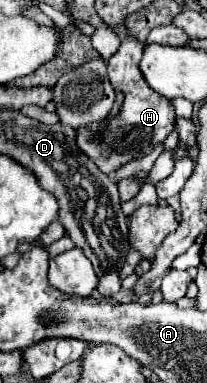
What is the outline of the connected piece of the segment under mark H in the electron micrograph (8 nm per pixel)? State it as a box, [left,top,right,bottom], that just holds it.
[77,36,175,174]

